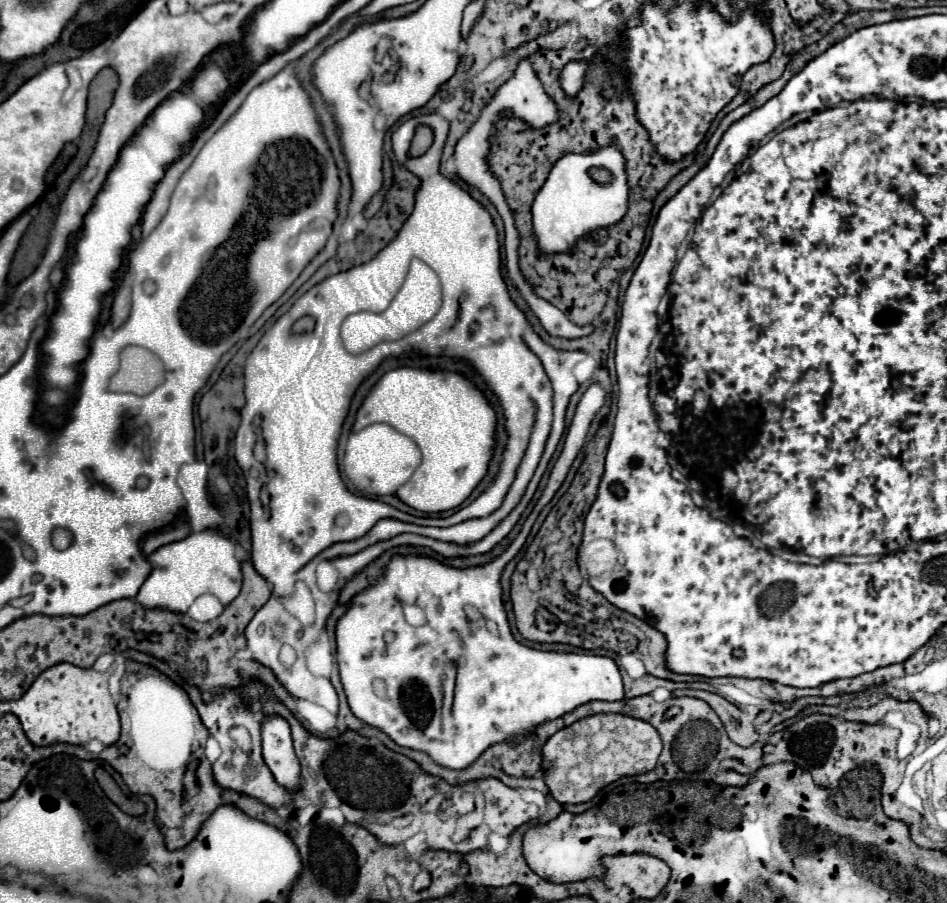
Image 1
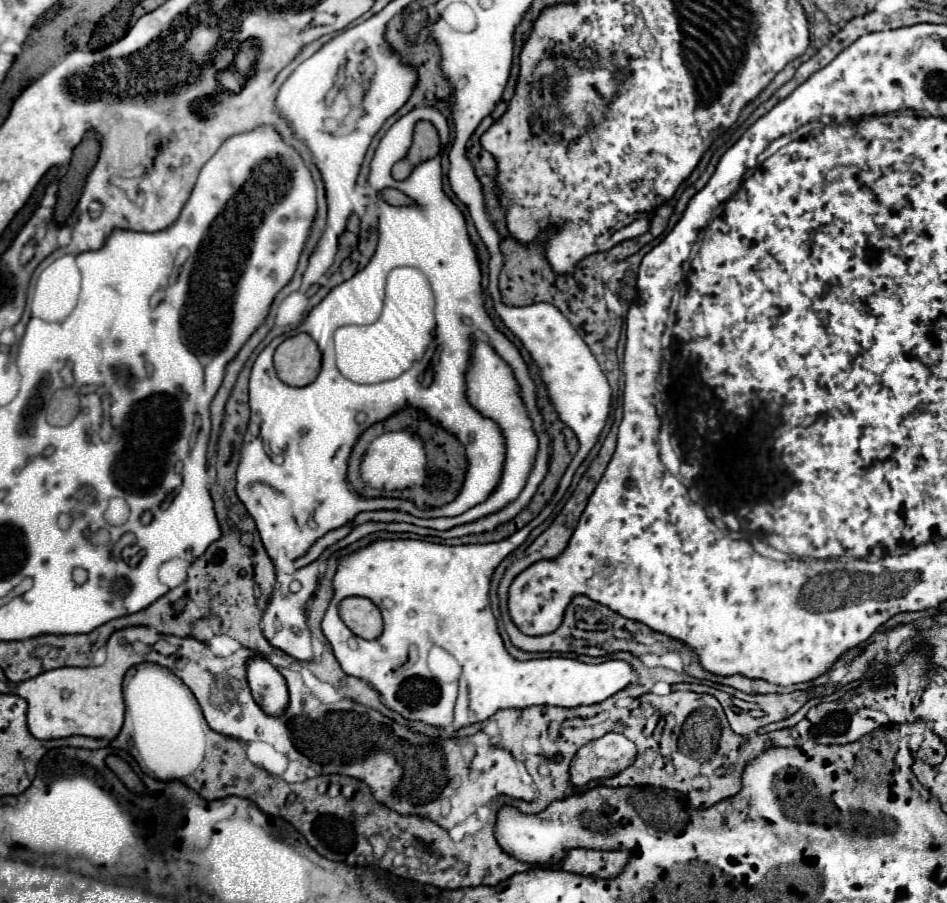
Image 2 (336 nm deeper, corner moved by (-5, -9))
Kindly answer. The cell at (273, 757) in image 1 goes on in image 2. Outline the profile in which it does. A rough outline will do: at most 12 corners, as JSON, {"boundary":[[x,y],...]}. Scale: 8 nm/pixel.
{"boundary":[[265,659],[247,663],[257,705],[281,717],[289,705],[283,675]]}

